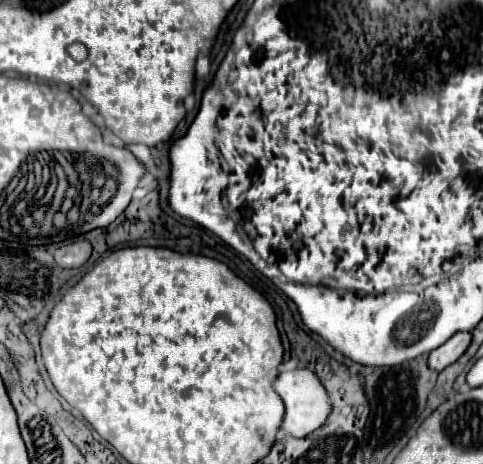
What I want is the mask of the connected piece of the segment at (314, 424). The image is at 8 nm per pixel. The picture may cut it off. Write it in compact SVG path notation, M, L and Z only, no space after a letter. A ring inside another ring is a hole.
M294 359L282 363L279 372L280 375L274 383L274 389L286 405L286 415L284 415L282 429L290 431L294 437L304 437L304 435L320 429L326 423L328 415L332 413L332 403L330 403L328 391L324 389L318 375L314 375L308 368L300 368Z

